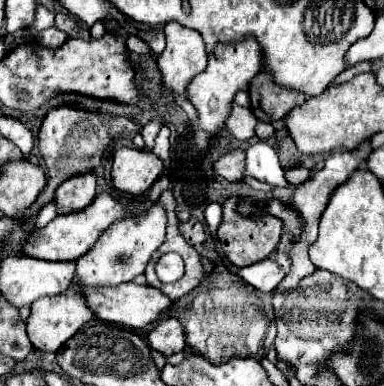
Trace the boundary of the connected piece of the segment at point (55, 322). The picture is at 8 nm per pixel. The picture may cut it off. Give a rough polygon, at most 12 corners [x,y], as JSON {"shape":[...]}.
{"shape":[[77,291],[31,305],[27,335],[57,351],[95,313]]}

